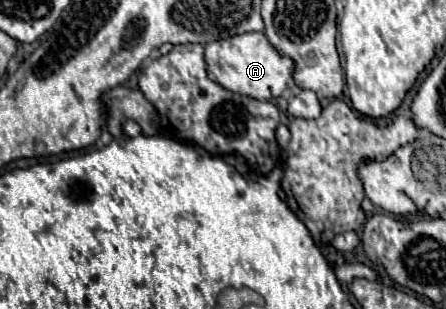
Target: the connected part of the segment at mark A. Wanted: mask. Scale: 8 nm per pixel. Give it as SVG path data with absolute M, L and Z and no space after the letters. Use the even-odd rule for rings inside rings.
M247 32L205 44L205 64L217 84L257 100L271 100L281 96L293 72L293 62L285 56L279 56L261 32Z

